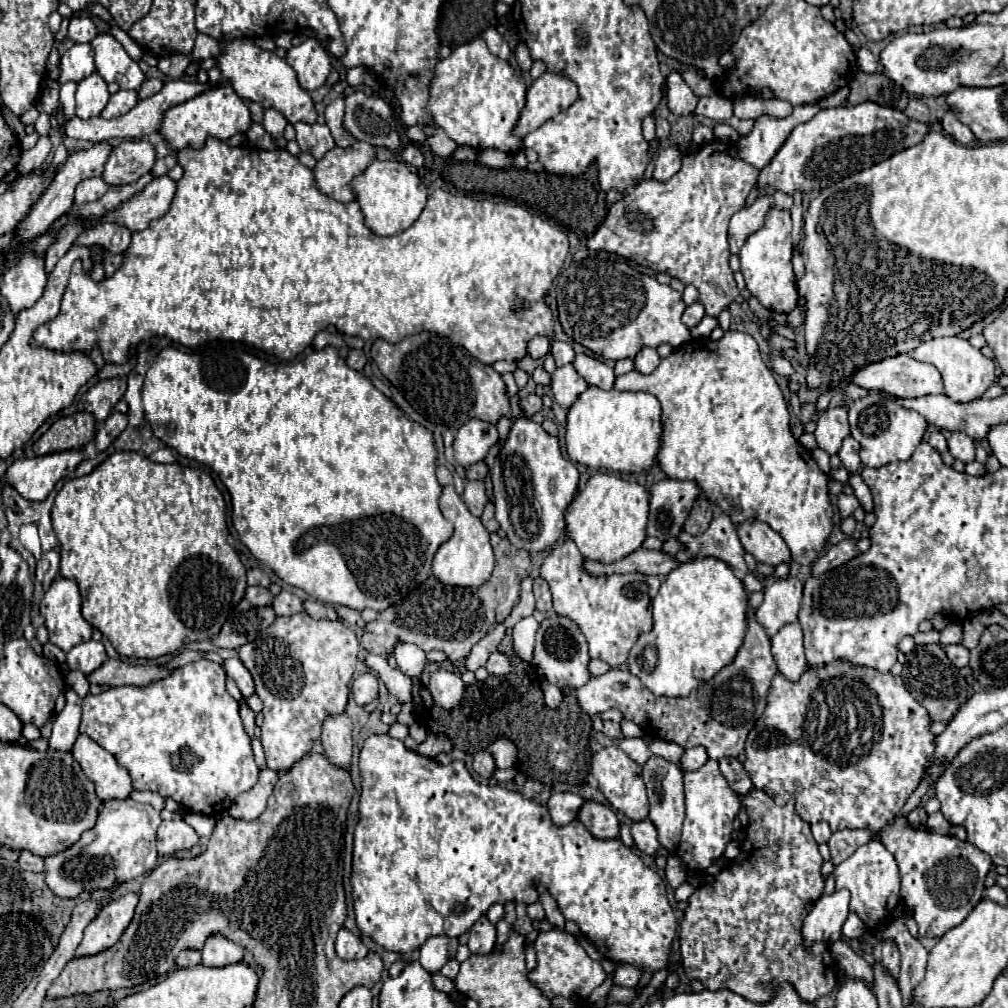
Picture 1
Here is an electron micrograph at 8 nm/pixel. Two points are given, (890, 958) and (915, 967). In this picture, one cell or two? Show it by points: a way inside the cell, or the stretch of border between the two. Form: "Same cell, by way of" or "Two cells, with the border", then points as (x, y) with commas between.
Two cells, with the border (882, 941), (891, 939), (894, 940), (894, 943), (896, 943), (896, 945), (898, 946), (901, 965), (899, 975), (898, 977), (896, 977)

